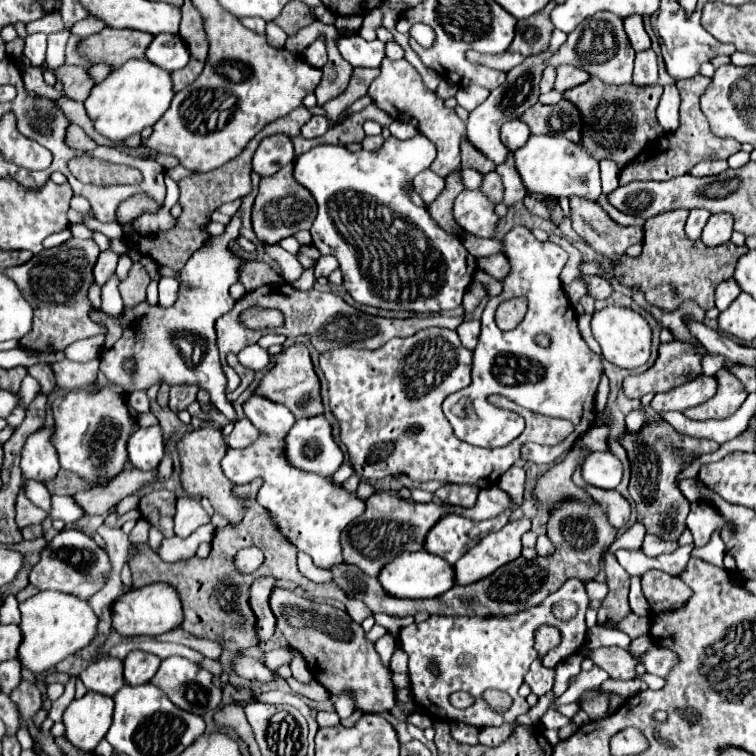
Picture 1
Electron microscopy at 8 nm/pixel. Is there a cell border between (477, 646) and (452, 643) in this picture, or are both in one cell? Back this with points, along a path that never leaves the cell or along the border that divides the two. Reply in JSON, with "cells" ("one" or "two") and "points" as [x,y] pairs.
{"cells":"one","points":[[464,645]]}

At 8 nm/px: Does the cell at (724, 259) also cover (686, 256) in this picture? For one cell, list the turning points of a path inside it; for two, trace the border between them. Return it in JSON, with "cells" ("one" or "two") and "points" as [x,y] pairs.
{"cells":"one","points":[[704,260]]}

